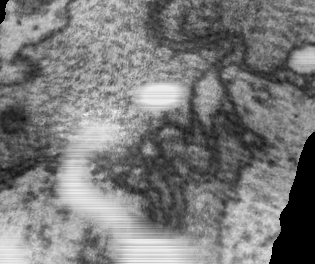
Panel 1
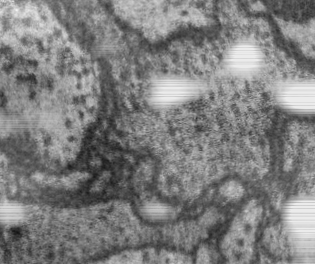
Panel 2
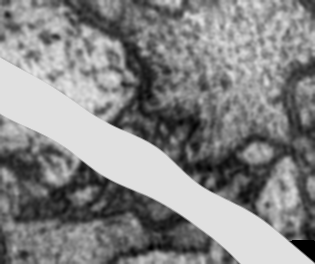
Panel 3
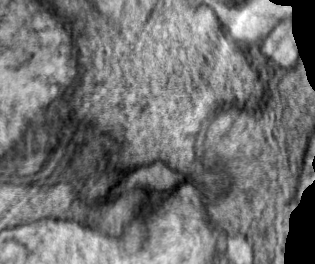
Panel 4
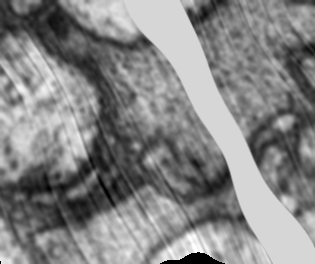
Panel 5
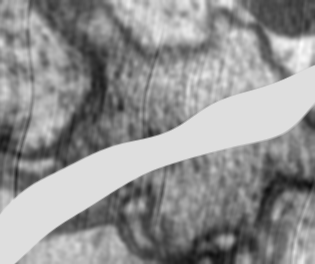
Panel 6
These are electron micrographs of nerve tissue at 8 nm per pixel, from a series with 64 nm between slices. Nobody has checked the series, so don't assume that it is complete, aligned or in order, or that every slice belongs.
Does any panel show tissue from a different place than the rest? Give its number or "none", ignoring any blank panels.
none

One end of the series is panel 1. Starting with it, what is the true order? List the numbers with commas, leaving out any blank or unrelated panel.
1, 4, 3, 2, 6, 5

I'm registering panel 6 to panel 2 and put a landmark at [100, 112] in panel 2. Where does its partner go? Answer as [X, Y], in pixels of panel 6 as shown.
[87, 107]

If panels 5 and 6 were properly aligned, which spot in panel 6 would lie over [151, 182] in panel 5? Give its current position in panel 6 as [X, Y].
[117, 224]

